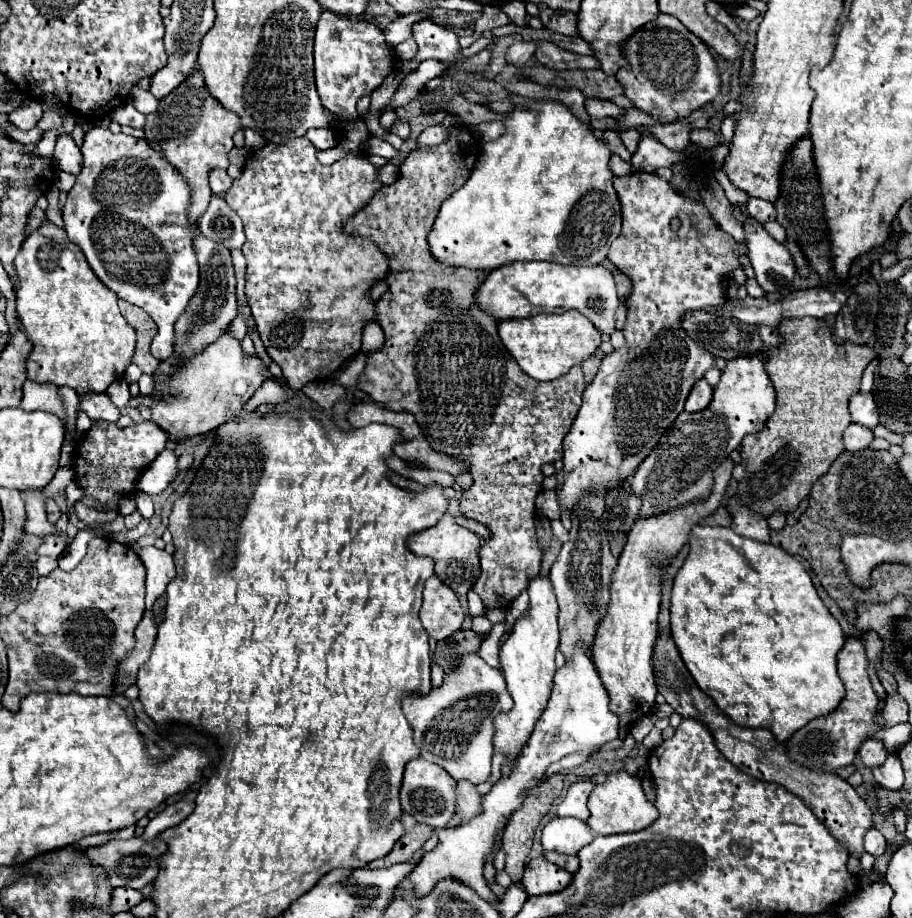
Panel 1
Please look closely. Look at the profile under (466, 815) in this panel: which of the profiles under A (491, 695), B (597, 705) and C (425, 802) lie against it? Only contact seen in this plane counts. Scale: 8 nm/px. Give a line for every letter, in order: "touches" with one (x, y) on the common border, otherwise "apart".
A: touches (467, 780)
B: touches (478, 814)
C: touches (455, 796)

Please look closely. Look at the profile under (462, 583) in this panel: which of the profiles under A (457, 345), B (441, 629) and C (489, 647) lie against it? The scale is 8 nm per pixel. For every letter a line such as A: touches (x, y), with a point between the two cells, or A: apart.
A: touches (479, 564)
B: touches (447, 585)
C: apart

